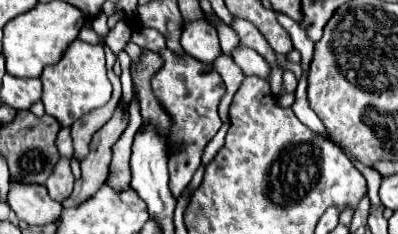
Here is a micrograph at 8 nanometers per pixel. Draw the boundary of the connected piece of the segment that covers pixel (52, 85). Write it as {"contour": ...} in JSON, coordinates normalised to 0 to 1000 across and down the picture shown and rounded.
{"contour":[[[188,171],[188,188],[173,197],[173,222],[158,222],[143,274],[118,282],[108,299],[103,350],[108,350],[103,436],[113,453],[113,487],[143,504],[158,538],[178,538],[209,487],[269,444],[279,419],[279,350],[269,333],[264,214],[254,188],[219,188]]]}

